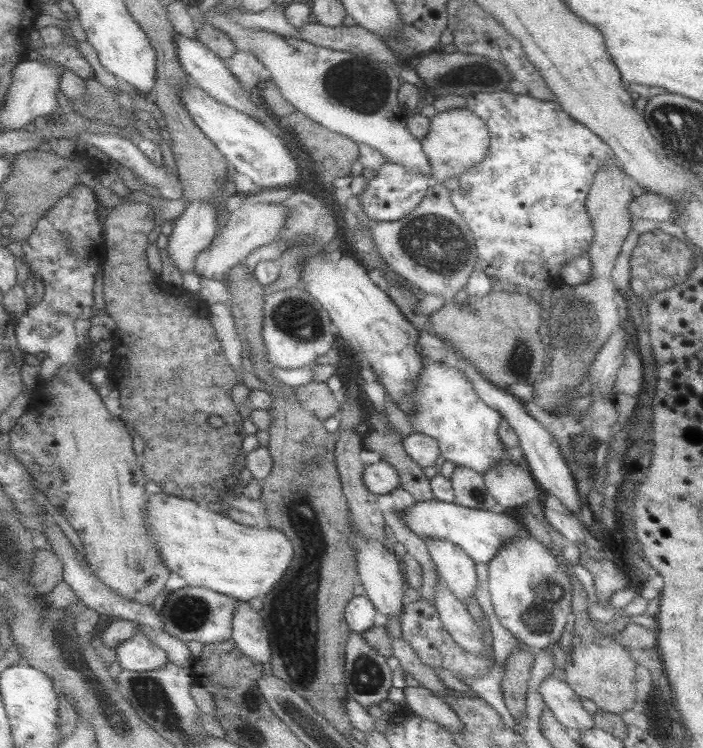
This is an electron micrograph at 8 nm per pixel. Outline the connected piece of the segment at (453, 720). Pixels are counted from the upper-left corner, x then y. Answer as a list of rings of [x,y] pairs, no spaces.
[[[410,684],[402,688],[404,700],[402,706],[408,707],[408,710],[419,717],[436,722],[449,732],[460,731],[458,716],[445,704],[438,696],[435,696],[430,690],[421,685]]]

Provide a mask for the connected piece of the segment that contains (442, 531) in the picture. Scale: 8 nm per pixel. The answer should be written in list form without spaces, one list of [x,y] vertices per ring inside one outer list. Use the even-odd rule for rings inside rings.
[[[431,500],[415,501],[408,509],[399,511],[400,519],[405,526],[411,529],[424,541],[426,538],[433,540],[448,540],[458,546],[471,560],[476,563],[488,563],[496,550],[511,539],[520,537],[520,532],[525,531],[522,524],[505,515],[474,508],[467,508],[454,502]]]

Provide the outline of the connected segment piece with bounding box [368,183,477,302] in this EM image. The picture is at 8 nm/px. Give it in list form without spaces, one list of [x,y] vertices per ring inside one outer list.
[[[432,183],[418,206],[403,218],[393,222],[374,221],[368,228],[377,252],[395,274],[417,286],[424,294],[437,295],[445,302],[454,300],[455,294],[466,288],[468,276],[477,264],[471,231],[455,210],[449,195],[450,190],[441,183]]]

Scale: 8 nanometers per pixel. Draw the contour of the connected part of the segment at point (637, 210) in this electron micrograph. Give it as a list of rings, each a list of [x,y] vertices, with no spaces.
[[[652,192],[633,197],[626,209],[635,220],[670,220],[675,212],[672,200]]]

